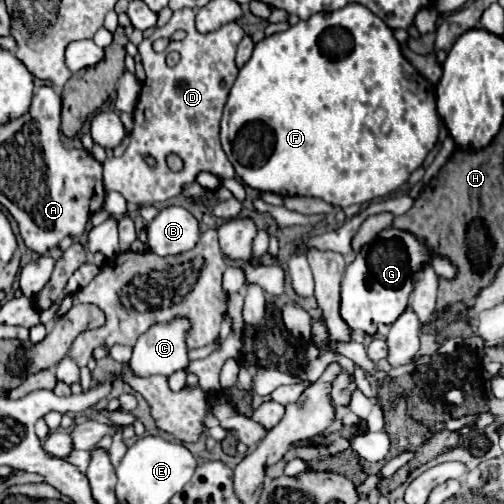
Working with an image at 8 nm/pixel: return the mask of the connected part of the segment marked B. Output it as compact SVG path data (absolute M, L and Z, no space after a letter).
M181 206L163 208L155 216L155 220L147 226L147 230L149 230L147 248L159 256L187 252L199 240L197 218Z

